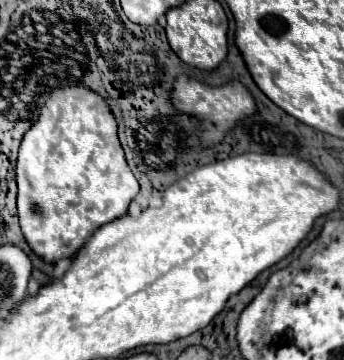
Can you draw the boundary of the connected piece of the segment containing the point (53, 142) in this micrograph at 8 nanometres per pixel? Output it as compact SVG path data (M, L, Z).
M83 87L51 93L37 123L25 133L17 161L17 211L31 251L45 263L77 257L87 239L105 223L123 217L139 193L117 139L109 105Z

